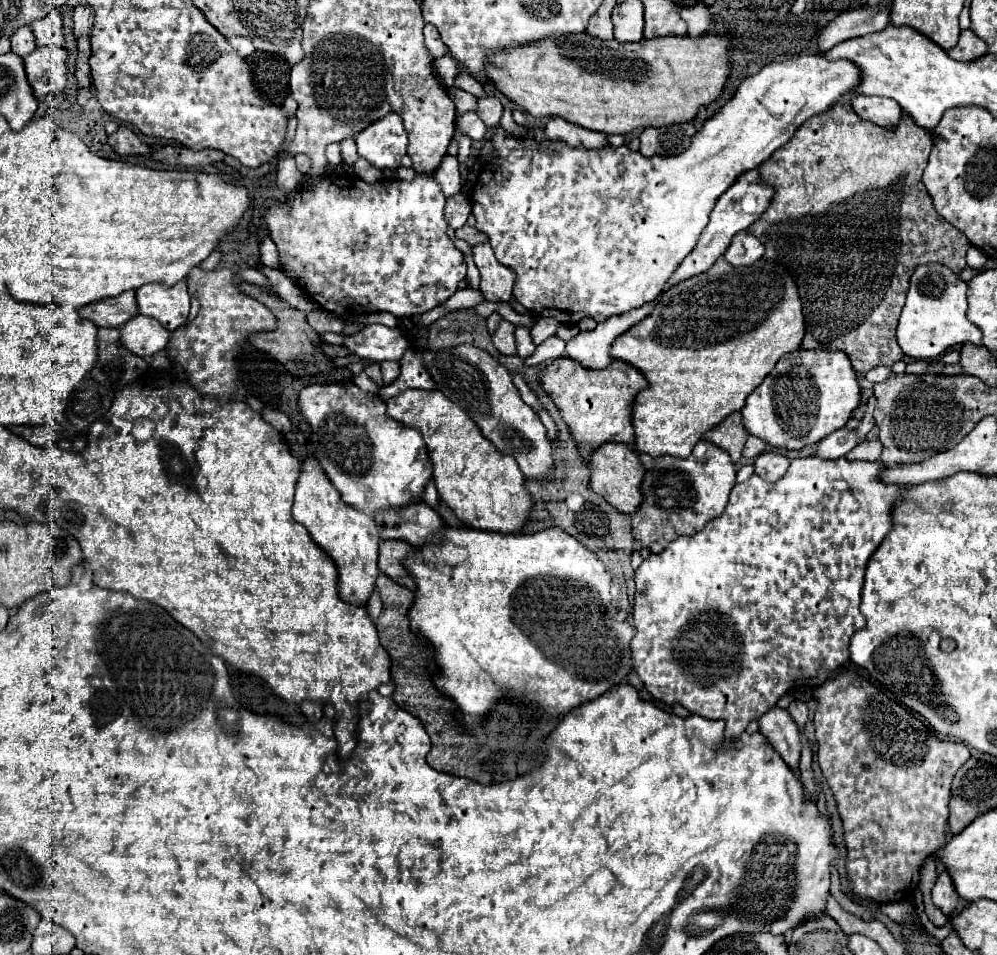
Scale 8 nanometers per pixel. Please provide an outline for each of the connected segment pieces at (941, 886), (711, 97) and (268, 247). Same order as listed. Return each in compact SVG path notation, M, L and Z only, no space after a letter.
M943 871L931 891L933 895L933 903L935 907L939 907L947 917L955 911L957 903L959 903L959 895L955 893L955 887L951 885L951 877L947 875L947 871Z
M587 33L551 35L535 43L519 45L517 49L487 51L485 75L487 79L517 107L529 115L561 117L569 123L587 127L599 133L627 135L635 129L663 127L673 123L689 123L697 117L701 107L713 103L731 73L729 39L721 35L699 37L657 37L641 39L639 43L619 43L615 39L597 39Z
M265 237L259 245L259 255L261 255L261 263L263 265L269 265L269 267L275 267L279 269L279 261L277 261L277 249L275 249L275 243Z

